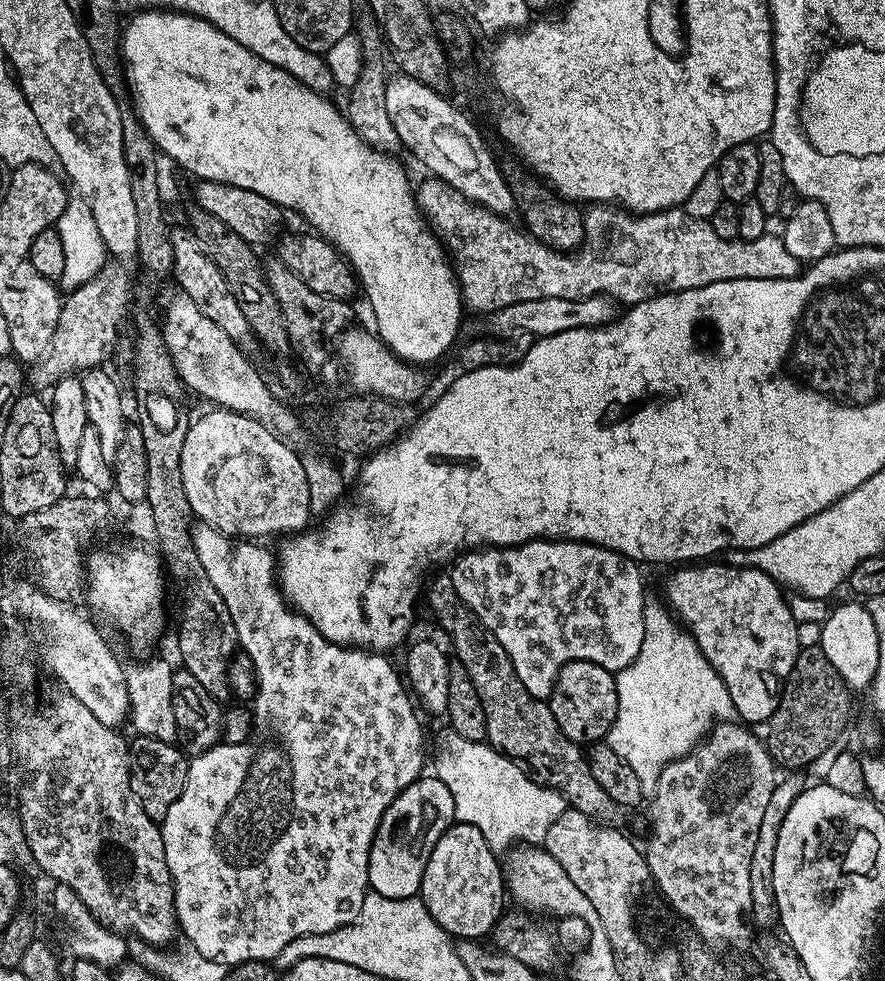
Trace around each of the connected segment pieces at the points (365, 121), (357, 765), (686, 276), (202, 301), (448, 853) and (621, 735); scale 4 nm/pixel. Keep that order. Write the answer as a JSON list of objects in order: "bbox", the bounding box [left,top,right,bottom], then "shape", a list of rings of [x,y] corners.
[{"bbox":[346,10,401,154],"shape":[[[368,10],[357,15],[354,20],[354,28],[358,33],[359,41],[366,55],[363,57],[358,74],[358,82],[347,93],[348,108],[346,115],[348,121],[352,123],[352,128],[363,138],[364,143],[371,148],[377,148],[379,152],[385,154],[395,153],[401,147],[398,134],[394,130],[394,122],[390,122],[390,114],[386,114],[386,86],[388,85],[389,73],[384,73],[384,64],[379,60],[379,48],[382,48],[382,33],[377,25],[377,20]]]},{"bbox":[160,522,424,964],"shape":[[[199,522],[191,525],[192,540],[194,550],[197,551],[198,561],[202,562],[202,567],[206,570],[206,575],[210,578],[211,585],[218,590],[222,596],[226,607],[230,612],[230,618],[233,619],[234,630],[237,631],[237,642],[239,651],[245,652],[252,663],[252,673],[256,675],[256,694],[250,701],[251,723],[254,725],[254,732],[257,736],[260,735],[264,740],[281,740],[284,744],[254,744],[254,742],[247,742],[245,744],[229,744],[221,742],[213,746],[210,750],[206,750],[200,756],[193,756],[188,760],[188,773],[186,774],[186,782],[182,786],[182,794],[178,794],[178,798],[174,802],[174,806],[170,806],[170,810],[166,814],[166,818],[160,824],[160,833],[162,834],[162,842],[166,850],[166,866],[170,866],[170,874],[172,875],[172,903],[176,909],[176,922],[179,931],[184,932],[184,936],[191,947],[198,950],[198,954],[202,954],[206,958],[210,958],[219,964],[241,964],[242,962],[250,962],[251,960],[266,960],[269,962],[275,961],[279,957],[280,952],[284,948],[290,946],[290,942],[294,942],[303,936],[310,934],[326,934],[327,932],[335,932],[337,928],[353,924],[360,916],[362,910],[362,902],[366,899],[366,893],[369,891],[368,887],[368,859],[370,858],[370,846],[374,834],[378,830],[378,822],[382,822],[382,814],[386,814],[386,806],[390,806],[390,802],[394,802],[394,798],[398,798],[398,794],[402,790],[406,790],[406,786],[410,786],[415,780],[420,779],[424,768],[424,732],[420,729],[420,720],[416,717],[417,709],[414,707],[413,697],[410,695],[409,689],[406,687],[405,681],[402,679],[401,673],[392,669],[392,664],[387,659],[387,655],[370,652],[363,648],[350,648],[342,644],[335,644],[330,642],[319,632],[312,624],[311,620],[298,611],[295,611],[291,604],[284,599],[284,593],[280,590],[278,583],[278,560],[275,555],[272,556],[264,548],[259,548],[259,543],[253,542],[248,538],[233,538],[222,534],[218,530],[214,530],[214,526],[209,524],[202,524]]]},{"bbox":[415,179,802,314],"shape":[[[433,179],[432,192],[415,193],[416,207],[430,221],[431,227],[442,237],[443,243],[446,245],[447,251],[450,253],[450,260],[455,265],[454,271],[458,277],[460,285],[460,295],[462,304],[465,309],[468,308],[472,312],[485,312],[491,314],[502,310],[506,306],[510,306],[514,302],[522,302],[523,300],[541,300],[542,298],[590,298],[591,296],[609,296],[611,300],[619,302],[624,306],[631,306],[649,300],[655,296],[662,296],[666,292],[681,292],[682,290],[690,290],[691,288],[701,288],[702,286],[710,286],[710,282],[722,282],[723,280],[765,280],[766,278],[794,278],[799,276],[802,271],[802,262],[798,258],[794,258],[794,254],[790,254],[790,250],[786,250],[783,239],[779,235],[765,234],[757,240],[727,240],[726,238],[718,238],[718,234],[714,234],[711,223],[707,220],[696,220],[690,214],[684,212],[683,207],[667,208],[664,212],[646,212],[643,214],[633,214],[623,207],[613,206],[610,204],[591,205],[592,209],[584,212],[584,242],[574,252],[555,252],[552,248],[547,248],[542,242],[533,240],[527,231],[515,228],[511,223],[511,219],[500,216],[496,212],[485,208],[483,204],[476,204],[473,200],[468,200],[462,194],[458,194],[458,190],[454,190],[454,186],[450,186],[445,180]]]},{"bbox":[171,231,252,342],"shape":[[[183,231],[171,233],[171,275],[174,280],[176,276],[177,282],[180,283],[177,284],[179,291],[190,294],[190,298],[194,298],[198,310],[202,310],[202,314],[206,314],[206,318],[212,319],[221,330],[226,330],[226,334],[230,334],[232,340],[244,342],[244,339],[252,336],[252,328],[246,322],[246,314],[242,314],[242,306],[238,306],[226,278],[222,278],[222,270],[218,270],[218,266],[214,266],[214,262],[206,254],[206,250],[202,250],[198,238],[192,235],[191,231]]]},{"bbox":[419,822,506,941],"shape":[[[453,822],[438,838],[422,874],[419,900],[441,932],[460,940],[479,941],[495,929],[506,911],[506,885],[501,861],[477,826]]]},{"bbox":[606,603,734,794],"shape":[[[645,603],[642,650],[638,650],[638,658],[634,658],[630,666],[615,673],[618,714],[606,737],[614,754],[618,754],[618,758],[622,758],[622,762],[626,762],[626,766],[638,774],[638,783],[645,794],[650,794],[658,786],[661,768],[691,752],[717,722],[731,721],[734,716],[730,694],[722,678],[714,666],[710,666],[691,634],[681,627],[675,615],[663,603],[660,604]]]}]

